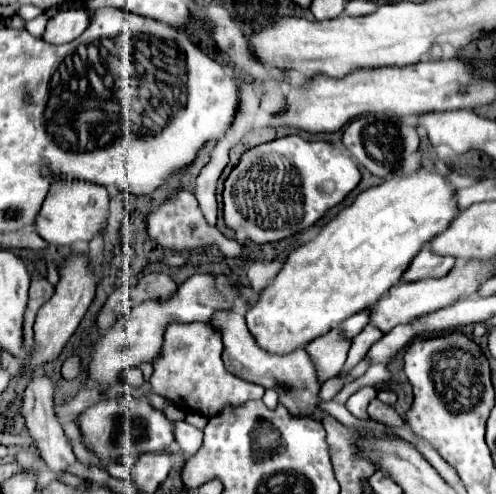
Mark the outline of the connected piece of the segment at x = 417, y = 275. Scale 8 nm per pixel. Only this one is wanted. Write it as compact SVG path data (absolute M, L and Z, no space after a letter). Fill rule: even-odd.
M424 248L424 250L420 250L420 254L416 254L416 258L412 258L412 262L408 264L408 270L404 270L402 282L416 282L416 280L424 280L424 278L442 278L444 274L448 274L452 270L454 262L456 260L450 256L436 256L428 248Z

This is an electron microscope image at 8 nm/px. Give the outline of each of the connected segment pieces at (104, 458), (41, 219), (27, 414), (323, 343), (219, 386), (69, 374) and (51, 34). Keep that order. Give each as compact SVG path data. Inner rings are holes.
M132 396L106 398L88 406L78 416L78 428L82 432L84 446L98 458L98 468L106 468L110 462L118 462L120 456L142 456L146 452L162 452L174 444L174 422L164 416L164 412L150 406L146 400L136 400Z
M54 178L44 206L40 206L40 216L36 216L36 232L42 240L54 246L72 246L74 242L90 242L94 234L104 230L104 186L90 182L76 182L68 178Z
M46 376L40 378L32 378L26 394L24 394L24 406L22 406L22 416L26 418L26 430L28 436L34 440L36 448L40 450L40 456L44 458L44 462L54 470L54 472L64 472L64 468L72 462L76 462L76 456L68 444L68 438L62 430L62 426L56 422L54 418L54 410L52 410L52 382Z
M340 328L316 338L310 342L310 346L306 346L310 356L316 362L318 368L318 376L320 380L328 380L332 376L338 376L346 356L348 356L348 348L350 348L350 340L340 338Z
M194 322L194 324L170 324L166 328L166 334L164 334L164 352L156 360L154 374L150 378L152 390L156 394L168 398L176 406L180 406L184 410L196 410L206 418L216 416L224 406L240 406L240 404L246 404L248 400L260 400L264 396L264 388L258 386L258 384L240 380L238 376L230 374L224 368L222 358L220 358L222 348L224 348L222 338L220 338L220 334L216 330L210 328L210 324L200 324L200 322Z
M70 356L63 362L61 368L62 376L67 380L76 378L80 373L80 358L78 356Z
M60 10L54 18L48 20L42 40L50 44L66 44L76 40L88 26L86 10Z

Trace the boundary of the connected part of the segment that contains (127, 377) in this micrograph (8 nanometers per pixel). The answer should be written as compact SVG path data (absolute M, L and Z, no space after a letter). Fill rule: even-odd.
M128 368L124 370L124 382L134 386L134 388L142 388L144 386L144 380L142 380L142 372L136 370L136 368Z

